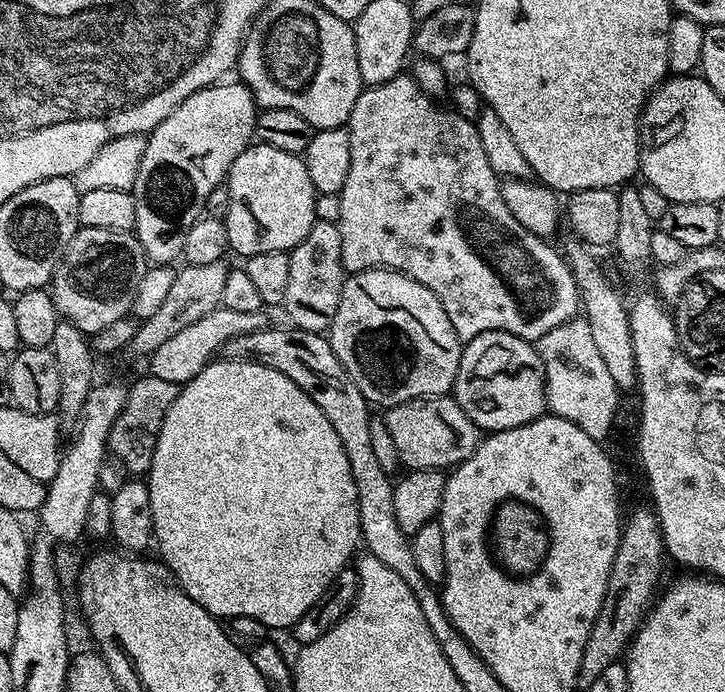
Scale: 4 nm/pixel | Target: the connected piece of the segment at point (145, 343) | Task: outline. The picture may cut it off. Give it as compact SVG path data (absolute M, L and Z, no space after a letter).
M224 260L210 262L206 266L184 264L177 271L173 286L162 302L162 307L150 318L139 321L138 332L127 346L127 355L141 358L151 356L154 350L158 350L158 346L162 346L162 342L174 338L174 334L186 330L186 326L194 326L194 322L198 322L198 318L206 318L210 310L221 307L222 286L230 271L229 265L226 265Z

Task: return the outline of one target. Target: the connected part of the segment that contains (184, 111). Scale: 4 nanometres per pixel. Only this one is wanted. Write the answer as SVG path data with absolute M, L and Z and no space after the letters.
M217 82L210 88L203 88L186 102L182 102L158 126L147 133L146 154L142 154L142 166L138 166L138 178L134 182L131 194L134 198L134 218L136 227L134 235L142 246L145 257L153 265L168 266L181 259L182 242L186 230L205 215L210 198L210 190L225 183L232 163L242 154L245 148L253 143L256 130L256 113L258 105L252 92L244 83Z

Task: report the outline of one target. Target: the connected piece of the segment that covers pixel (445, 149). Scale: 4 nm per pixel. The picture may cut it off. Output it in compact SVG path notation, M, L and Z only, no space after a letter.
M401 74L390 78L390 82L373 84L365 87L360 93L358 102L354 102L354 110L347 122L350 134L350 174L346 174L346 182L338 193L341 200L341 214L338 221L342 234L342 262L345 273L361 272L367 268L393 268L396 272L405 272L410 278L422 282L442 302L442 310L446 310L446 318L450 318L450 326L460 335L461 341L467 342L484 331L504 331L516 335L520 339L539 342L542 334L554 330L554 326L562 326L562 322L573 319L581 307L580 293L576 279L563 255L560 256L551 248L549 241L535 236L514 214L506 202L502 202L502 180L486 159L486 150L482 150L482 138L478 138L478 130L473 121L466 119L451 107L439 108L433 97L424 93L416 85L411 75Z

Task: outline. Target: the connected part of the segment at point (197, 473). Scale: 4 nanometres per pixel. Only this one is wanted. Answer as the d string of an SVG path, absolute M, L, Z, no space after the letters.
M217 358L207 364L190 383L180 388L178 398L174 398L174 406L166 410L166 418L156 435L154 462L148 471L146 483L150 490L154 544L160 547L164 555L161 556L163 563L167 564L169 573L185 594L217 618L245 616L258 618L258 622L265 624L269 630L291 629L298 618L302 618L302 614L306 614L306 610L310 610L310 606L314 606L314 602L326 594L337 576L349 567L350 561L357 555L356 544L358 548L362 540L358 490L354 486L354 474L350 474L350 462L346 462L342 438L334 434L334 426L326 414L322 414L322 410L318 410L311 398L298 386L294 386L286 374L278 374L278 370L270 370L270 366L255 364L253 360Z

